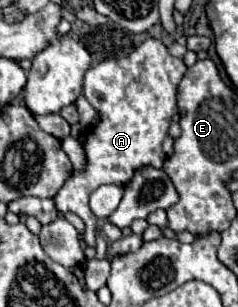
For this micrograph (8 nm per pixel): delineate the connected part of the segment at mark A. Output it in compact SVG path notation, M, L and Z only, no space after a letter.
M146 39L128 57L106 59L100 65L88 69L84 77L84 97L100 113L100 123L86 135L84 141L84 173L74 171L54 197L58 211L72 211L86 223L84 239L88 245L96 245L94 231L98 227L98 219L90 213L88 207L90 193L104 183L124 187L140 167L162 167L166 159L162 141L168 135L170 119L176 111L176 85L184 73L184 61L172 57L158 39Z

